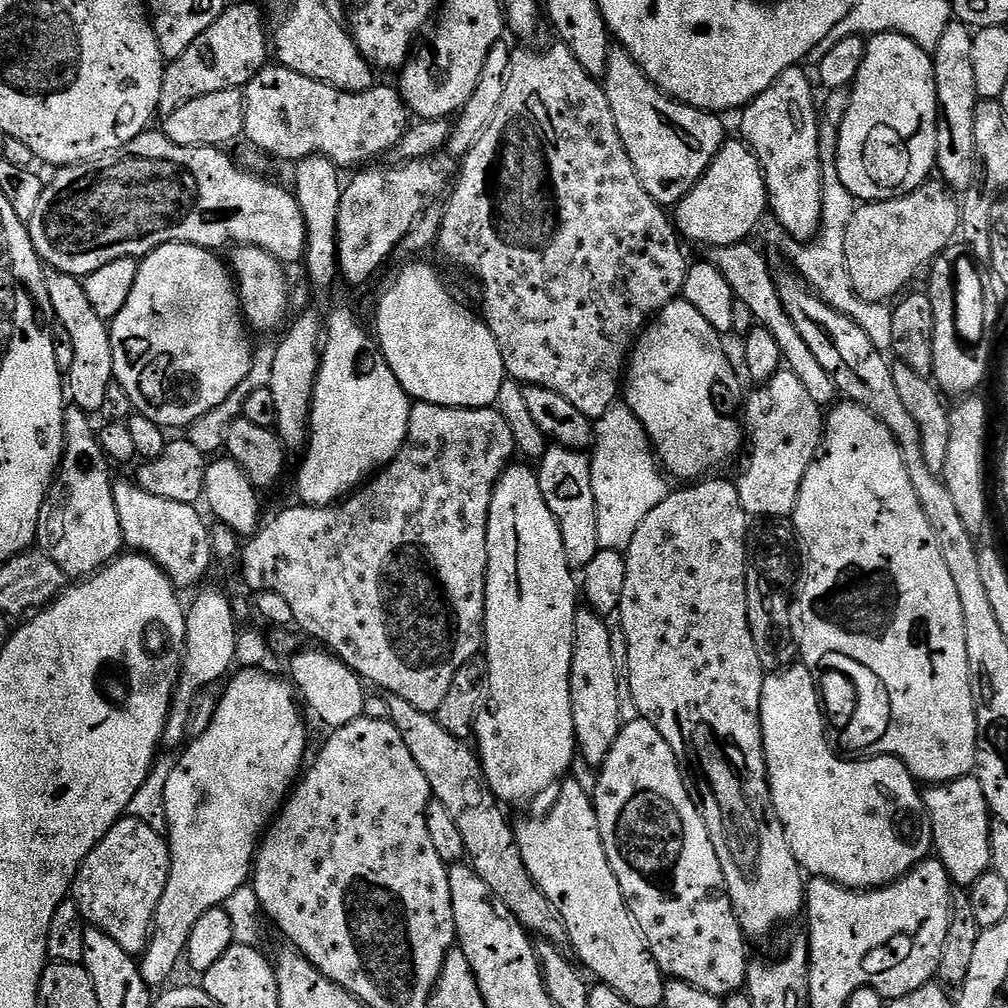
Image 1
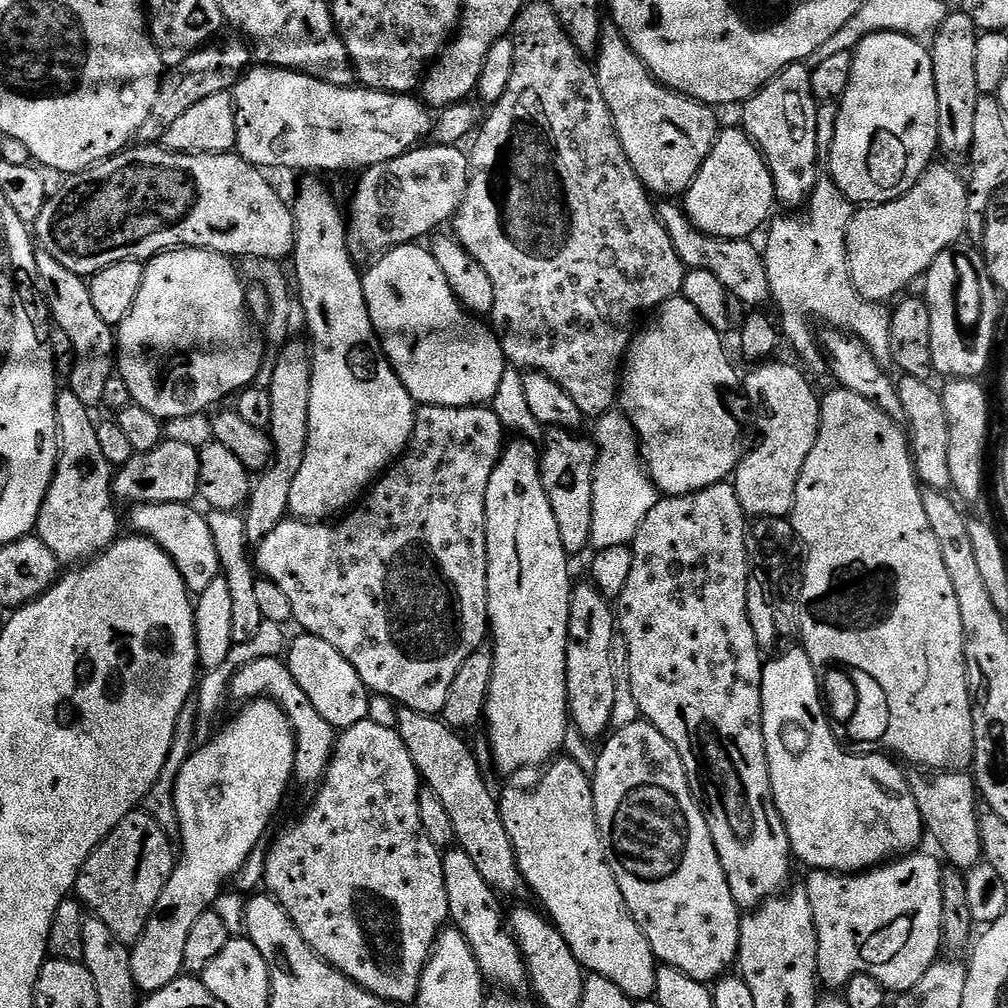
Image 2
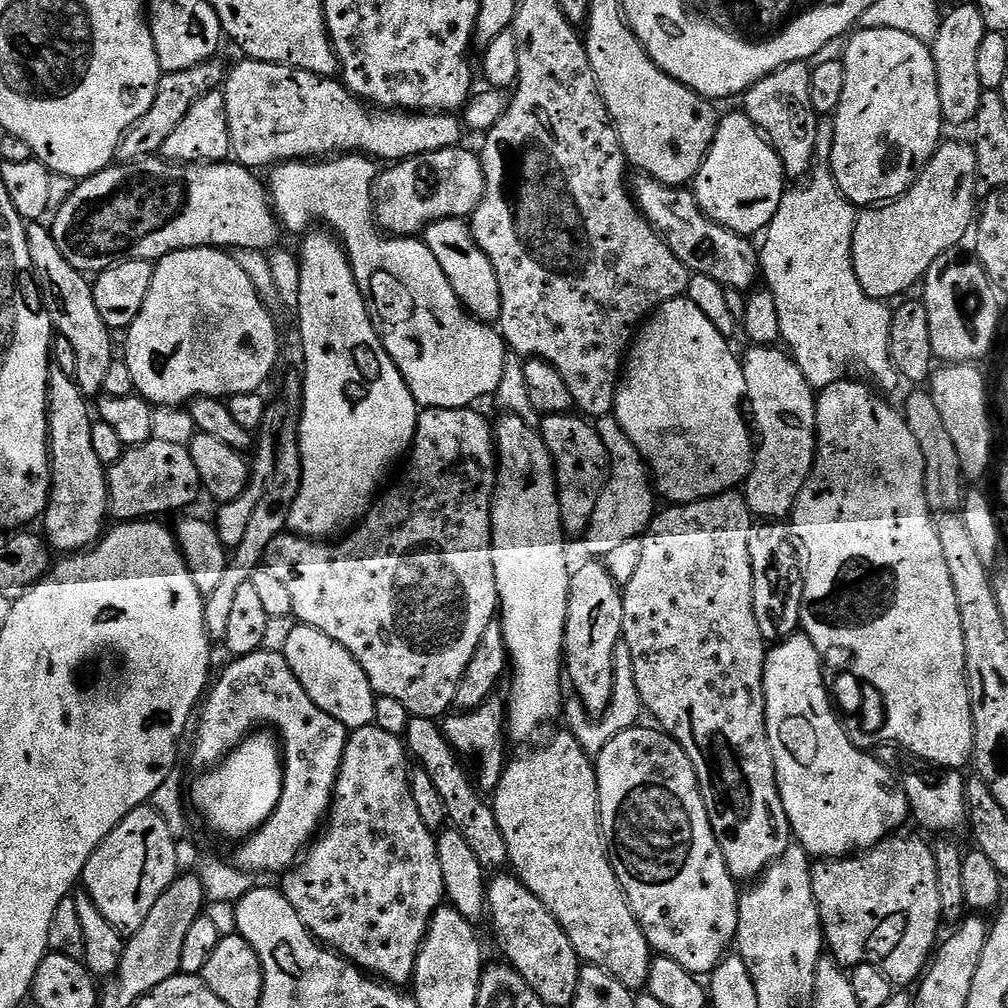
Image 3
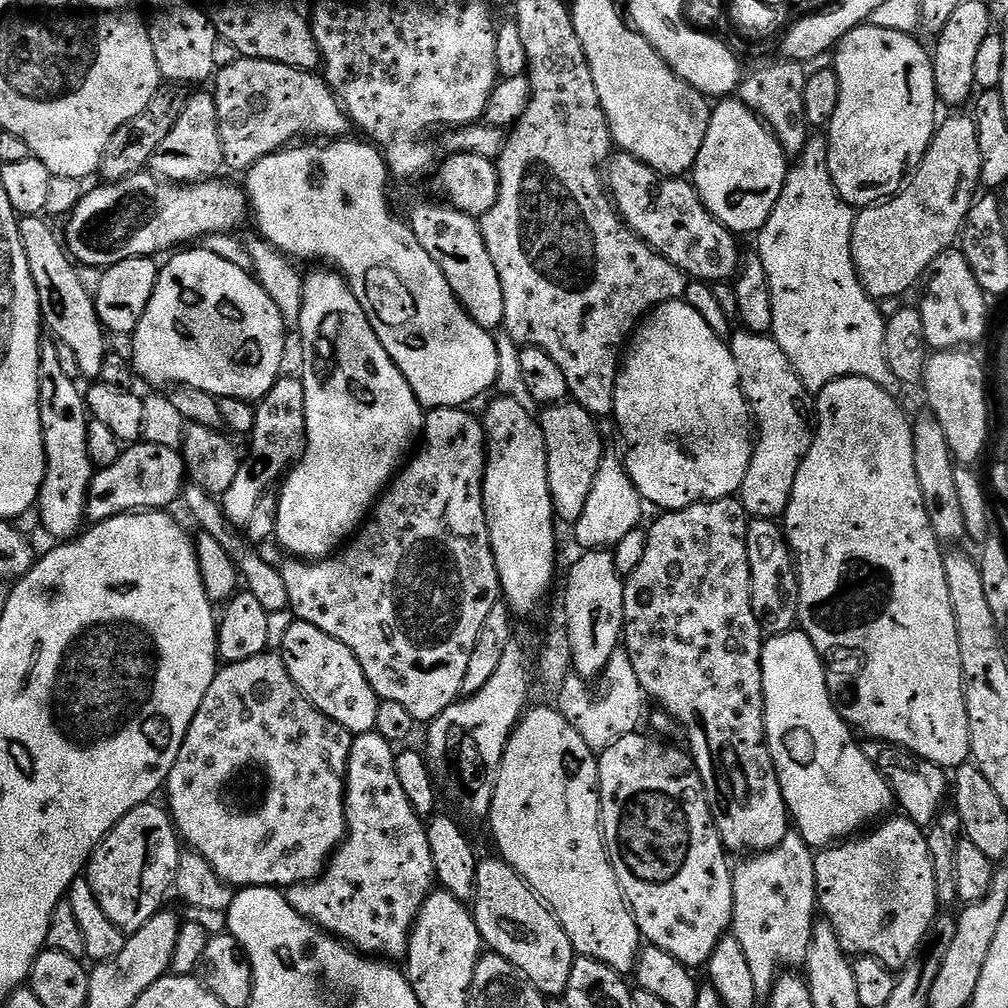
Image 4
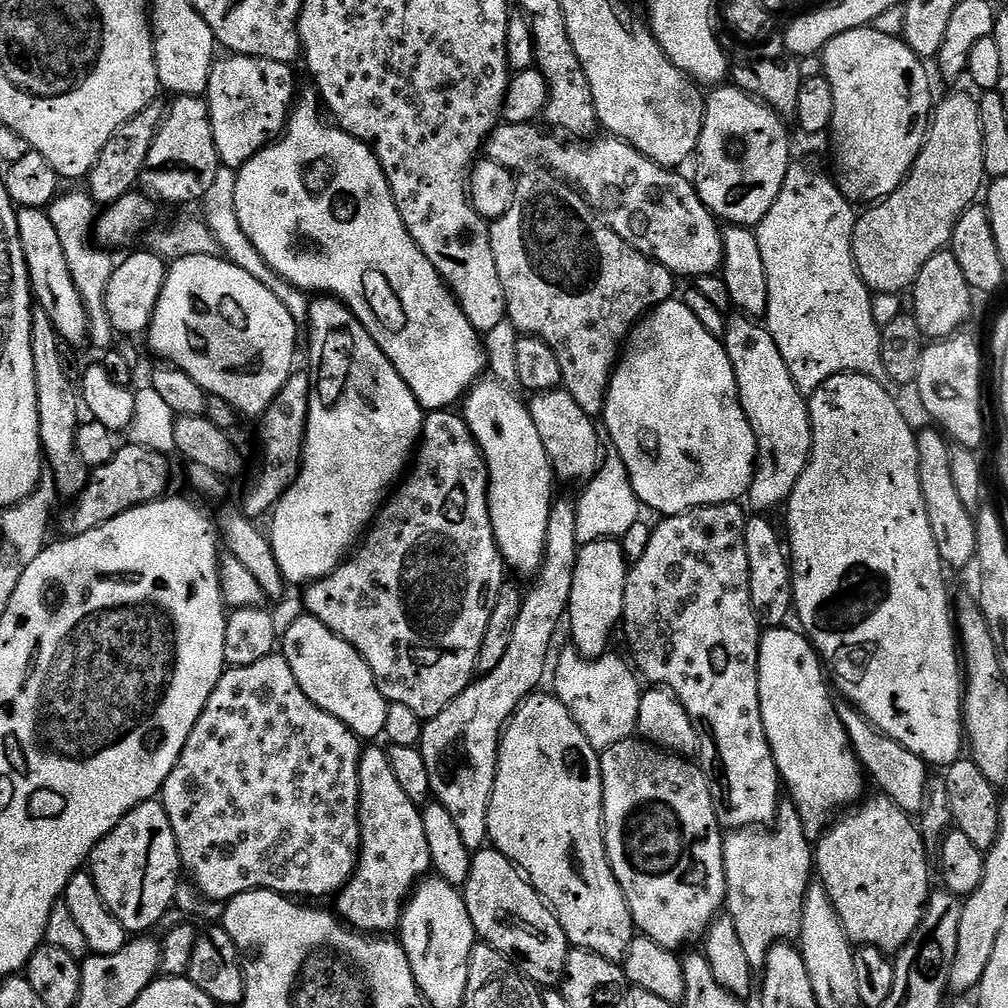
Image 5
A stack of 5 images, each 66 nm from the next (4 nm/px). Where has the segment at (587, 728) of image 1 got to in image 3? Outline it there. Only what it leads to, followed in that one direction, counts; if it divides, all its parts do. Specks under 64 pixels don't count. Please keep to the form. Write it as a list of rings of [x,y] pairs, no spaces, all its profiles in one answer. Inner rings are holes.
[[[585,559],[585,564],[575,565],[574,571],[568,578],[568,605],[566,606],[566,630],[564,631],[564,662],[563,667],[566,669],[566,680],[572,683],[572,688],[576,691],[576,696],[580,699],[579,707],[583,709],[589,717],[599,718],[603,716],[604,711],[610,706],[612,697],[612,686],[614,682],[614,650],[622,643],[622,618],[624,617],[624,593],[621,585],[618,585],[610,578],[610,572],[599,559]]]

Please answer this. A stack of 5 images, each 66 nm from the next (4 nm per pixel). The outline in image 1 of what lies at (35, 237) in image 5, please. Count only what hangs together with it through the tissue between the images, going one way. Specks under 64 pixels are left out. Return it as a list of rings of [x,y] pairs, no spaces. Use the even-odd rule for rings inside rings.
[[[45,271],[44,285],[50,298],[51,315],[57,316],[59,327],[70,334],[70,342],[74,342],[74,366],[66,373],[66,392],[71,403],[83,412],[96,414],[101,411],[105,401],[106,390],[114,377],[114,358],[112,357],[112,334],[109,321],[98,318],[94,306],[86,298],[83,283],[77,277],[57,272]]]

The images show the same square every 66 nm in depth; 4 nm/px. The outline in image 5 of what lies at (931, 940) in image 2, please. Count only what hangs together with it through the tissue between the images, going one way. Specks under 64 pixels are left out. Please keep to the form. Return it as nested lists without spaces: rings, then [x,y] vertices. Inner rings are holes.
[[[869,795],[859,806],[845,811],[839,817],[841,820],[837,824],[835,821],[817,839],[820,841],[815,841],[814,872],[819,883],[830,894],[838,910],[838,918],[842,918],[842,926],[853,945],[868,945],[884,953],[894,954],[907,949],[910,938],[922,922],[924,909],[928,906],[930,853],[924,847],[917,821],[909,813],[903,812],[889,796],[875,795]]]

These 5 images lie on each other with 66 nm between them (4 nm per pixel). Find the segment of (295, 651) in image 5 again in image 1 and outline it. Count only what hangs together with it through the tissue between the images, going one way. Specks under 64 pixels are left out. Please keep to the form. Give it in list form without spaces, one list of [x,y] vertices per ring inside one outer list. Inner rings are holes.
[[[312,646],[316,648],[308,648],[297,651],[295,655],[287,661],[288,672],[287,675],[290,677],[291,683],[294,685],[295,691],[298,693],[299,699],[306,705],[308,703],[307,711],[317,716],[322,723],[328,724],[329,729],[341,728],[346,726],[350,722],[354,722],[359,716],[364,715],[363,702],[366,695],[365,685],[362,683],[359,676],[356,675],[352,669],[347,668],[339,658],[336,657],[331,651],[325,650],[320,646]]]

